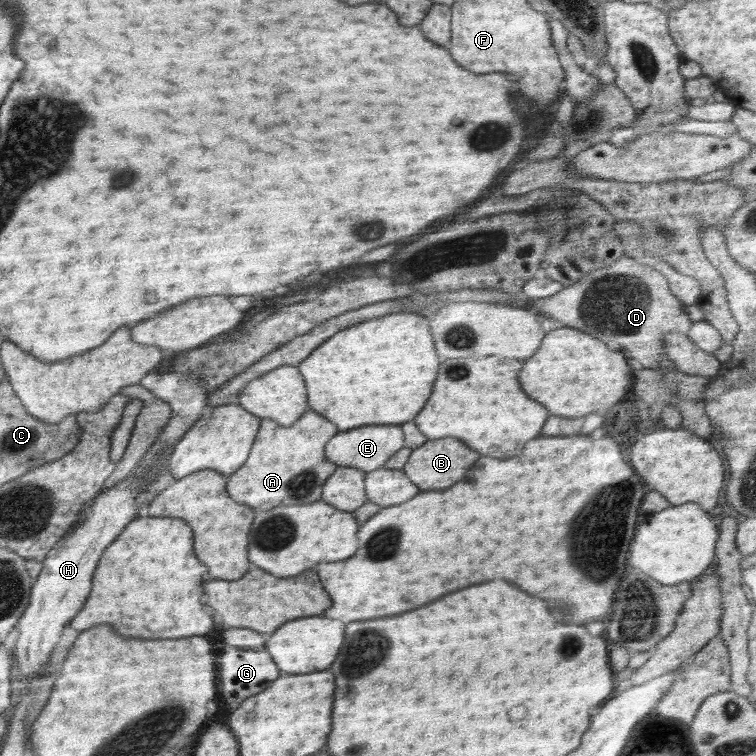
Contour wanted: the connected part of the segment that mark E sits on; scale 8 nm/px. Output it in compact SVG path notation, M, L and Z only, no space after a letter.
M364 425L346 432L338 432L325 449L325 458L337 466L354 467L365 473L378 470L390 457L404 448L401 425Z

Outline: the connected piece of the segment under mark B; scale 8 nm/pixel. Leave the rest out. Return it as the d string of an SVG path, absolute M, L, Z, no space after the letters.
M456 438L427 440L422 446L411 449L410 456L402 471L421 491L442 490L450 484L462 480L462 476L472 468L472 464L480 458L476 450L464 448L464 444Z

